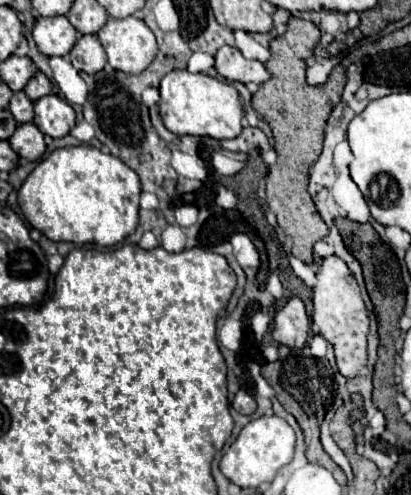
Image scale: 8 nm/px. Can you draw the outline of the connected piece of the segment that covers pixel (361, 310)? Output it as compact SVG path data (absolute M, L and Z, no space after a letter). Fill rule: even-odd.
M327 256L317 274L317 284L313 288L313 326L319 334L333 346L337 368L345 378L355 378L365 374L367 368L367 332L369 316L365 302L359 292L359 284L353 272L339 256Z

